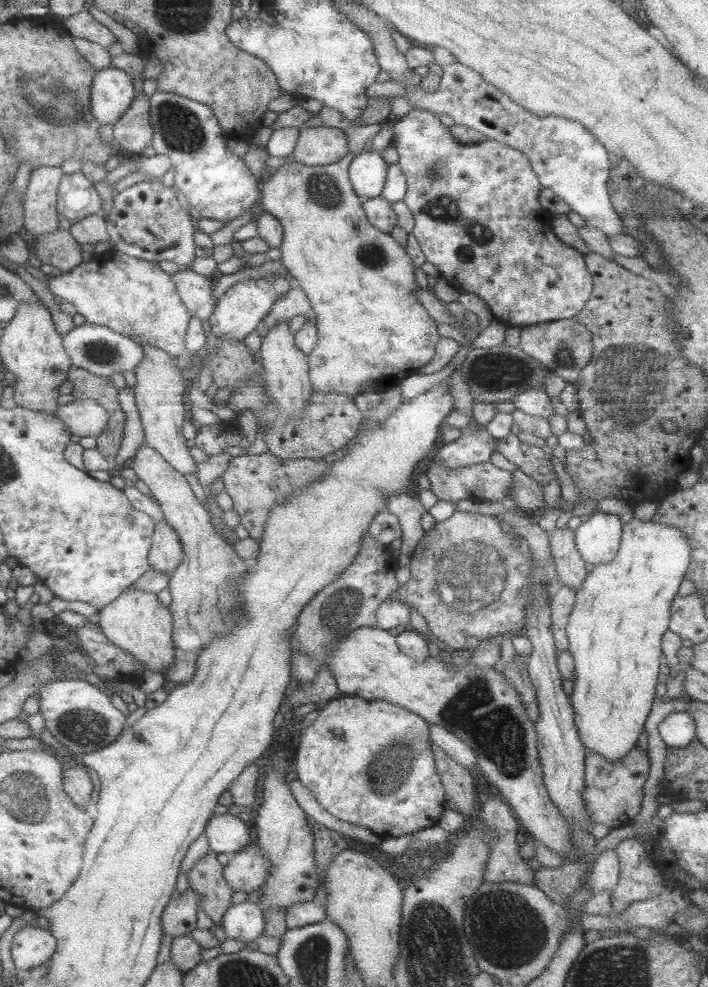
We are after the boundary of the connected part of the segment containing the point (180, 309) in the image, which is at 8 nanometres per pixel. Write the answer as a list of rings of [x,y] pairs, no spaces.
[[[107,250],[61,276],[50,277],[47,286],[53,295],[74,304],[89,323],[106,325],[141,344],[162,348],[174,358],[187,355],[185,332],[194,316],[183,302],[172,275],[161,270],[155,261]]]

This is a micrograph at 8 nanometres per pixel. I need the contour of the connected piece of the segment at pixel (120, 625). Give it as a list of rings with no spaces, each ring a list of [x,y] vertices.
[[[131,586],[129,590],[124,591],[124,594],[117,601],[102,608],[97,618],[107,638],[129,654],[133,654],[133,657],[145,669],[163,673],[165,669],[169,669],[175,663],[177,645],[174,639],[174,618],[170,607],[161,603],[161,599],[157,594],[139,591],[139,589]]]

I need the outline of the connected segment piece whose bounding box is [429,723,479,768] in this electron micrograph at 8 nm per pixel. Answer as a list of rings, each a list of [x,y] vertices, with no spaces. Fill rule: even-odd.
[[[429,723],[432,742],[445,749],[445,752],[452,756],[457,762],[465,765],[467,768],[473,768],[478,764],[476,750],[469,746],[460,736],[446,729],[440,724]]]

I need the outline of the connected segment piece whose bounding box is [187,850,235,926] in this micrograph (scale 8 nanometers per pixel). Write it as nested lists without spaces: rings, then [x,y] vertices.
[[[208,851],[188,872],[191,883],[201,897],[201,909],[212,919],[215,925],[221,926],[225,913],[233,906],[233,887],[224,875],[224,866],[217,860],[217,852]]]

